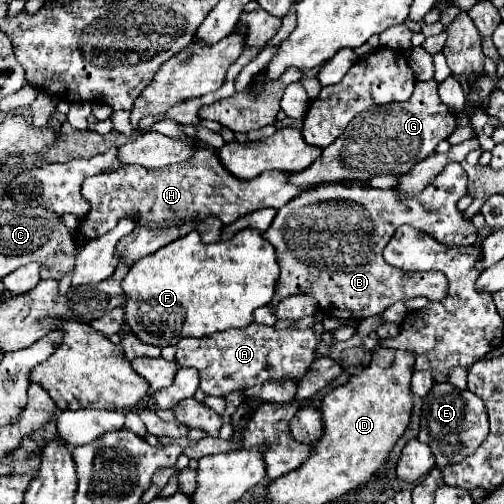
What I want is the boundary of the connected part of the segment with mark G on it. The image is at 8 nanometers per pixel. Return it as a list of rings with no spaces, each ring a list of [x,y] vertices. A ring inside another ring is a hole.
[[[415,82],[413,96],[407,102],[393,102],[393,104],[383,104],[383,106],[373,106],[361,114],[357,114],[345,132],[327,148],[323,148],[323,154],[307,168],[301,172],[295,172],[291,176],[291,182],[301,186],[301,184],[321,184],[321,182],[369,182],[377,174],[405,174],[415,166],[415,162],[421,162],[429,154],[435,152],[437,144],[445,138],[451,136],[451,132],[457,128],[457,114],[449,110],[437,94],[437,82]]]

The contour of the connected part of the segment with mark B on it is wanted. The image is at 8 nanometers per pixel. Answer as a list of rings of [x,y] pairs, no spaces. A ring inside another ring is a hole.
[[[453,162],[417,196],[397,200],[397,194],[399,190],[395,188],[381,190],[371,186],[347,188],[343,184],[323,184],[299,194],[283,206],[263,234],[275,246],[281,266],[277,296],[311,294],[325,314],[353,320],[381,314],[391,304],[413,296],[443,300],[449,286],[443,272],[403,274],[403,270],[391,270],[383,260],[383,248],[403,220],[431,234],[445,246],[475,244],[479,238],[477,228],[471,218],[465,218],[457,208],[457,202],[467,194],[467,174],[461,164]]]

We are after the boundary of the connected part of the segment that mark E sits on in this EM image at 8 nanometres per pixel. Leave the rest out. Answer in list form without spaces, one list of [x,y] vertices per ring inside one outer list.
[[[449,382],[435,384],[435,390],[431,390],[431,394],[427,394],[423,402],[421,430],[417,438],[431,446],[439,468],[461,462],[465,456],[471,456],[473,450],[477,450],[487,438],[487,434],[489,418],[483,400],[477,394],[473,394],[471,390],[459,390]]]

